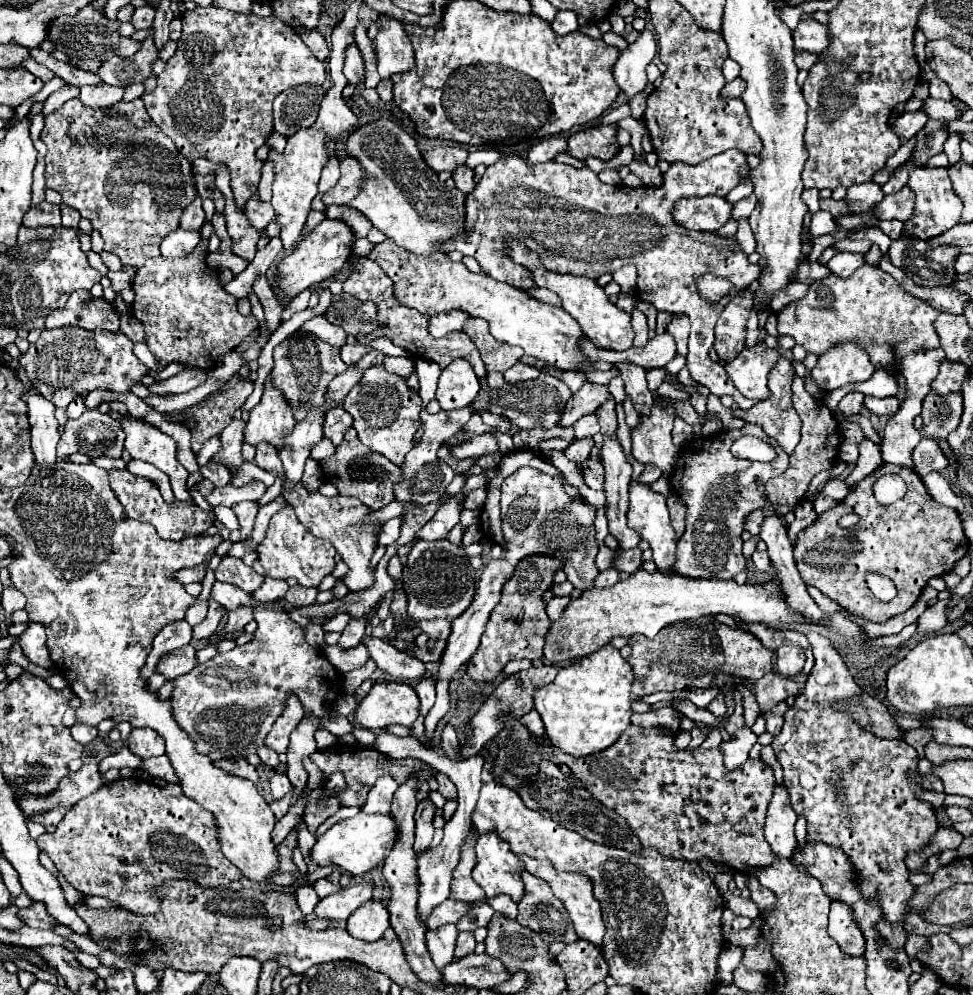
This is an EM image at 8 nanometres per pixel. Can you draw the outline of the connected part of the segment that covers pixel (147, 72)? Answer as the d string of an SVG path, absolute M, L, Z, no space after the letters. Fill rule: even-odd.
M153 37L143 41L143 47L133 57L111 57L103 67L97 71L97 75L107 85L119 85L127 87L137 81L145 81L153 75L153 63L159 59L159 53L153 45Z

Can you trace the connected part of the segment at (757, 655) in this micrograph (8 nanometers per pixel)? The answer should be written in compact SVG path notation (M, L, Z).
M691 619L687 623L673 623L659 631L655 639L647 639L643 635L633 635L629 639L633 649L629 663L633 667L633 689L631 693L651 695L655 691L679 691L693 687L711 687L711 679L715 675L727 673L745 679L759 679L773 669L773 651L763 647L755 635L743 629L731 629L715 619Z

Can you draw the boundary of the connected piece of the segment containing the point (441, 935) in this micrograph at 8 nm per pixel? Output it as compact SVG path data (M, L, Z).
M443 925L443 927L427 931L427 947L429 947L431 959L439 971L453 959L457 933L459 931L455 925Z

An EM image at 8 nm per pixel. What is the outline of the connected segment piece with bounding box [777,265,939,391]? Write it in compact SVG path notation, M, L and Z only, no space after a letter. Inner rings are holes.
M863 265L847 279L831 275L813 283L801 301L781 309L777 315L777 331L781 335L791 335L807 353L817 357L839 343L855 343L867 351L877 369L889 371L905 391L907 385L899 371L903 355L939 349L939 335L933 325L937 317L939 311L929 307L923 299L903 291L889 273L873 265Z

